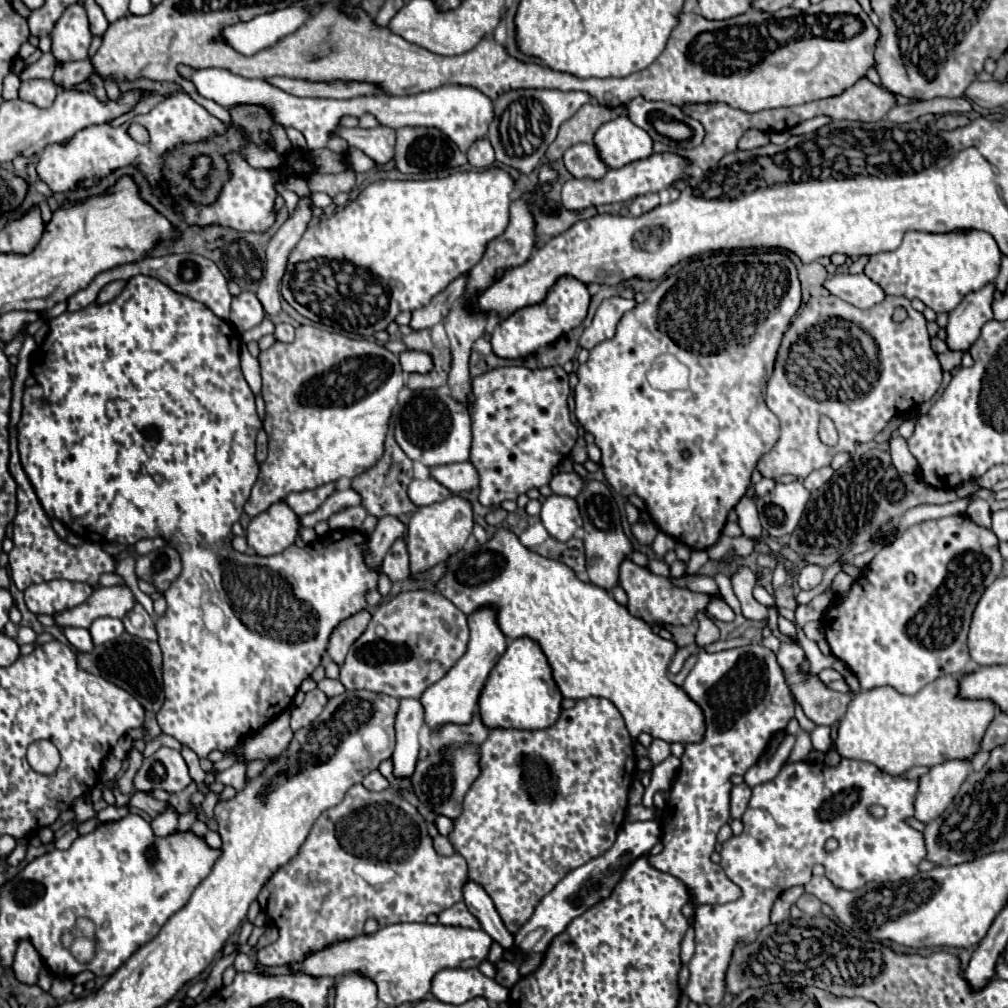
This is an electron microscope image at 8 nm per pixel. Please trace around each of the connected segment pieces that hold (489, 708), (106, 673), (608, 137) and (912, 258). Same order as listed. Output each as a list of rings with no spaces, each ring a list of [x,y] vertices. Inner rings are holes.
[[[520,637],[508,643],[480,693],[478,705],[484,725],[490,729],[546,729],[558,721],[562,713],[562,693],[558,691],[546,655],[536,641]]]
[[[122,633],[118,639],[94,647],[92,653],[78,653],[78,665],[84,671],[90,671],[92,675],[100,675],[102,679],[122,687],[124,691],[130,691],[130,695],[134,695],[146,711],[152,711],[152,713],[160,711],[164,703],[162,653],[156,641],[146,641],[130,633]]]
[[[616,117],[604,123],[594,135],[594,145],[602,161],[614,169],[652,155],[652,137],[628,117]]]
[[[908,231],[896,251],[870,255],[864,273],[878,283],[886,295],[900,295],[910,301],[920,299],[936,313],[950,313],[964,295],[996,279],[1000,257],[994,237],[984,231],[952,231],[946,235]]]

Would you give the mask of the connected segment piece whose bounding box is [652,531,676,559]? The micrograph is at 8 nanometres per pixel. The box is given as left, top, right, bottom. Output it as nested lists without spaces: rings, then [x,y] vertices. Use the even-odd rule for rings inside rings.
[[[660,531],[660,533],[656,535],[654,543],[652,543],[652,549],[654,549],[654,553],[656,553],[656,557],[658,557],[658,559],[664,559],[666,551],[674,549],[674,545],[676,545],[676,541],[674,541],[674,539],[670,539],[668,535],[664,535],[664,533]]]

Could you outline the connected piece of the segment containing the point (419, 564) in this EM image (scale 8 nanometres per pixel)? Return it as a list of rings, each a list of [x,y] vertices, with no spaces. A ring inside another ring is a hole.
[[[452,493],[448,499],[428,505],[428,507],[420,507],[408,525],[408,553],[410,553],[410,569],[412,573],[424,571],[434,567],[436,563],[440,563],[442,559],[446,559],[448,555],[456,553],[466,539],[472,533],[472,505],[468,499]]]

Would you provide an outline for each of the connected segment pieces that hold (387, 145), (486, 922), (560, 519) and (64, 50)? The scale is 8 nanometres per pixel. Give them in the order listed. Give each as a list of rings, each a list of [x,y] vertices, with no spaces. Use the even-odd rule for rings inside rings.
[[[336,127],[336,131],[330,133],[330,137],[342,137],[348,141],[350,147],[358,147],[368,157],[372,157],[376,163],[386,163],[394,155],[394,129],[390,127],[376,127],[376,129],[348,129],[348,127]]]
[[[468,881],[464,885],[464,901],[470,909],[470,913],[480,921],[482,929],[496,941],[502,945],[502,949],[506,951],[514,951],[514,935],[504,927],[492,899],[488,897],[488,893],[476,885],[474,881]]]
[[[550,495],[542,503],[540,519],[550,537],[558,541],[568,541],[574,535],[574,531],[582,527],[582,517],[576,501],[572,497],[562,495]]]
[[[74,3],[64,11],[52,29],[52,53],[60,63],[86,59],[90,41],[92,33],[88,27],[86,9]]]

